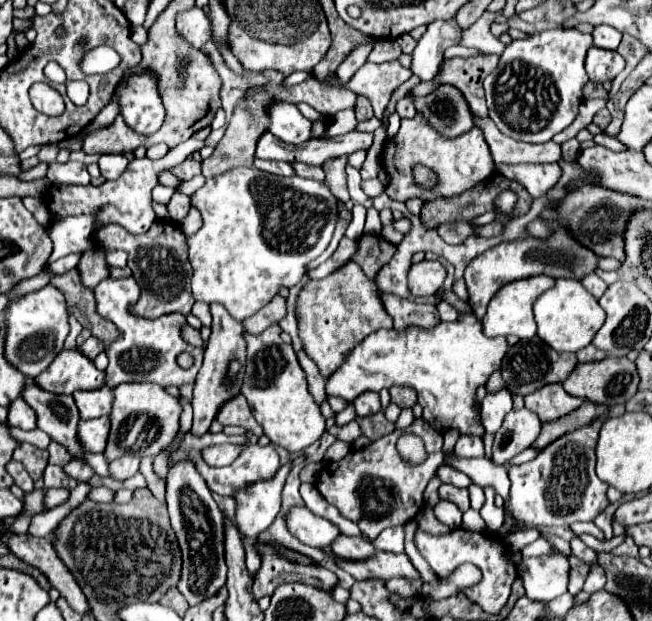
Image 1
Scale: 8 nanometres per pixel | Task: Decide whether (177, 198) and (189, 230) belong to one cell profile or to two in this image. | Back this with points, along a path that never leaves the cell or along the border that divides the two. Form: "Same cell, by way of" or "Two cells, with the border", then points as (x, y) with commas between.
Two cells, with the border (178, 222), (182, 221), (185, 218), (185, 216), (188, 215), (191, 206)

